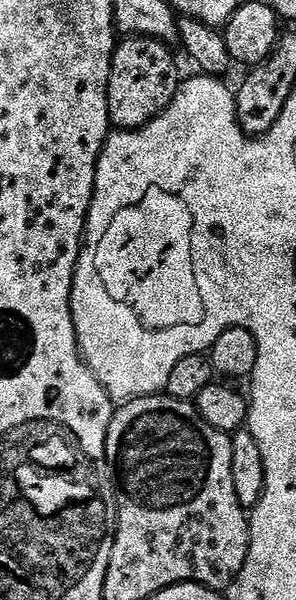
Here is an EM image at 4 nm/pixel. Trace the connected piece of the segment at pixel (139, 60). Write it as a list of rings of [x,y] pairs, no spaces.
[[[127,35],[116,44],[111,60],[111,74],[107,88],[107,102],[112,126],[116,130],[140,129],[169,107],[181,84],[175,57],[168,46],[151,37]]]

